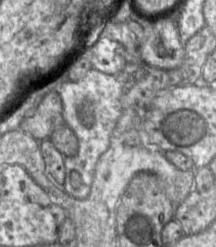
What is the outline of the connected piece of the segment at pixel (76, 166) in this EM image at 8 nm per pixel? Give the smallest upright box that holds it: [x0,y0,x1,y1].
[54,69,123,200]

